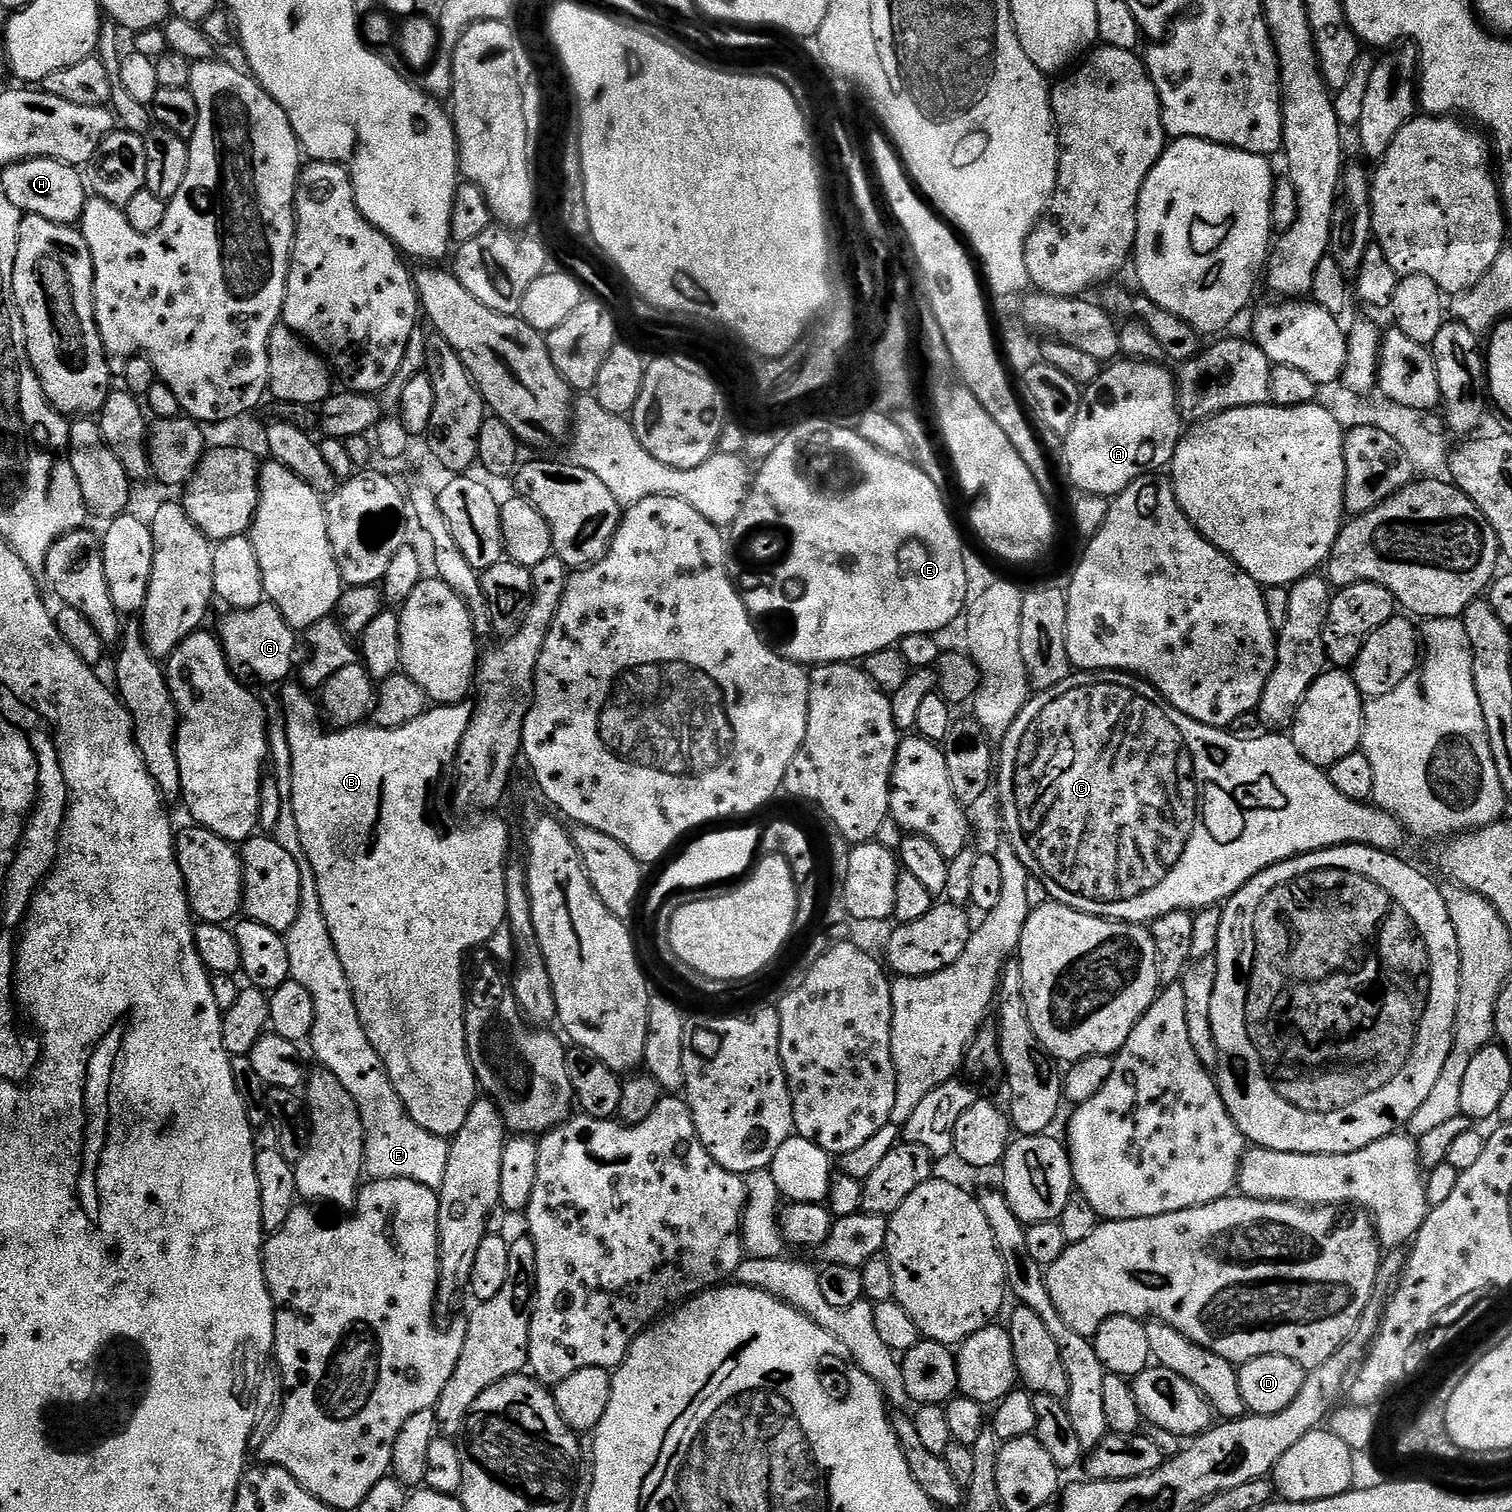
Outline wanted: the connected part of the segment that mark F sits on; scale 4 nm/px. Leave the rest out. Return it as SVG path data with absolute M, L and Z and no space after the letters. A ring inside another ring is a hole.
M272 722L268 725L268 755L270 772L277 782L281 798L281 813L274 829L274 839L278 846L282 846L282 850L286 850L286 854L290 854L290 858L294 858L298 866L300 909L284 936L284 942L292 971L291 979L304 986L314 1000L314 1026L310 1037L312 1052L320 1059L319 1067L334 1074L334 1078L342 1082L346 1094L350 1094L358 1110L364 1127L364 1172L373 1180L406 1178L439 1190L442 1178L446 1178L446 1162L450 1162L449 1141L445 1137L430 1134L430 1130L422 1130L422 1126L410 1118L386 1074L382 1058L378 1058L358 1018L346 970L342 970L338 950L334 950L334 942L321 914L314 870L310 870L310 862L298 838L292 805L290 742L283 723Z

